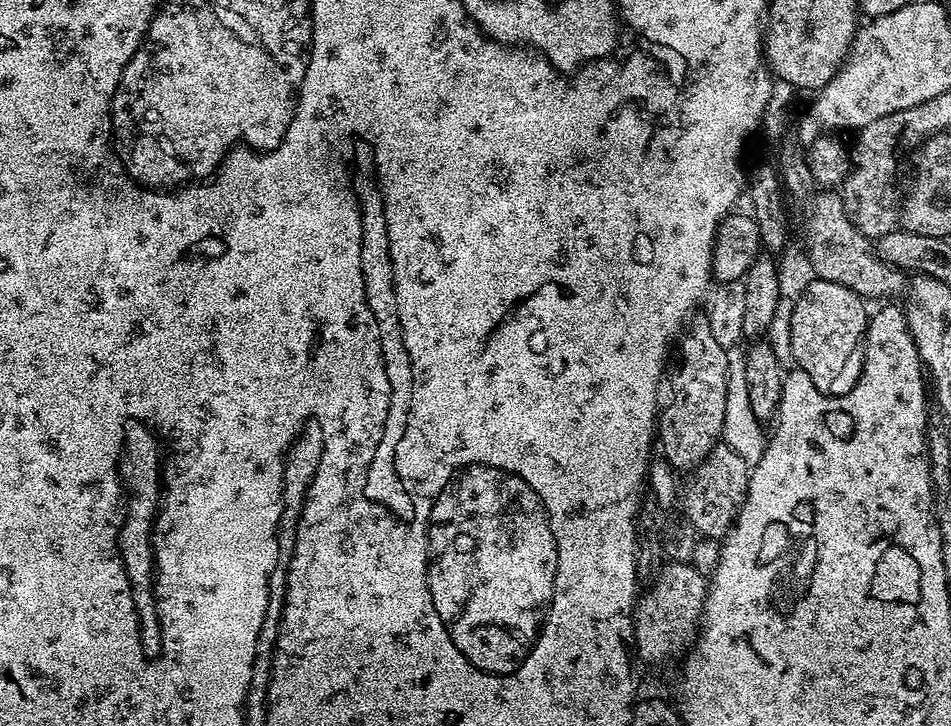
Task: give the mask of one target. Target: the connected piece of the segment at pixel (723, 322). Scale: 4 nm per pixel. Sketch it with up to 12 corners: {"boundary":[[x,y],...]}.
{"boundary":[[719,283],[706,322],[727,349],[722,442],[755,466],[766,432],[750,405],[742,332],[745,292]]}

